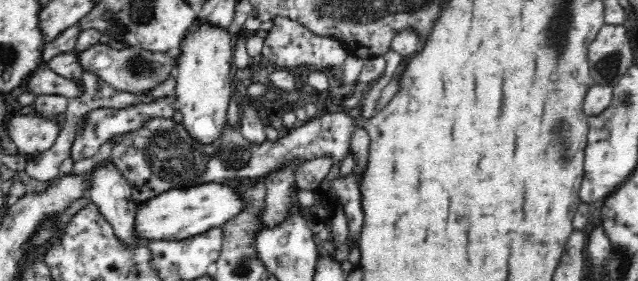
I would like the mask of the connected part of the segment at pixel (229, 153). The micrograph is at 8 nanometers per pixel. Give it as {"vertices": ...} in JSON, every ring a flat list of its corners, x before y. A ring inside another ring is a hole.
{"vertices":[[356,111,315,116,303,124,297,124,282,138,276,141,266,139,261,144,250,143,243,138,239,126,233,129,227,123,221,138,210,145,197,142,182,123,172,118,149,118,143,122,143,126,139,126,139,130,113,136,118,137,118,143,109,158,129,183,133,198,141,203,169,189,189,188,205,183,227,183,241,178,260,180,275,170,281,170,289,160,295,158,300,162,309,162,321,156,331,156,335,164,339,164,352,154,349,144,353,132,358,128,353,121,357,116]]}

